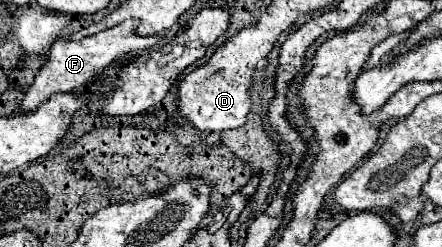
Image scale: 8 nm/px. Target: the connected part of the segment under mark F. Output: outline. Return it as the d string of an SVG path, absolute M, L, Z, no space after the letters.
M128 19L128 21L124 21L112 29L100 31L100 33L84 37L80 41L56 39L52 49L50 49L50 61L38 71L34 85L26 91L24 103L20 105L20 109L22 111L36 111L44 101L50 99L50 95L62 93L62 91L72 91L72 89L86 85L88 81L96 79L108 65L112 65L114 61L118 61L126 53L150 49L150 47L160 43L160 39L162 39L160 35L148 35L148 37L138 35L138 25L140 25L138 19Z

